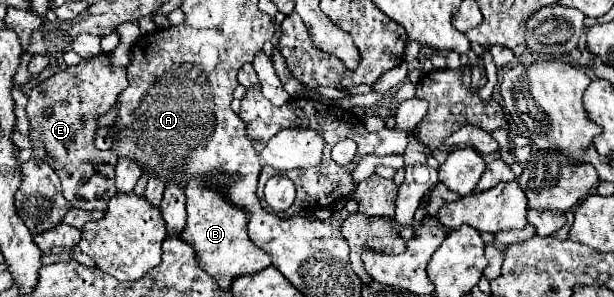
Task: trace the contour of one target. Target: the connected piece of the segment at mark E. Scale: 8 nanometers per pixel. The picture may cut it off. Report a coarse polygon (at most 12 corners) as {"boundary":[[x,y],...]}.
{"boundary":[[108,53],[34,85],[32,155],[104,211],[116,161],[96,121],[128,87]]}

